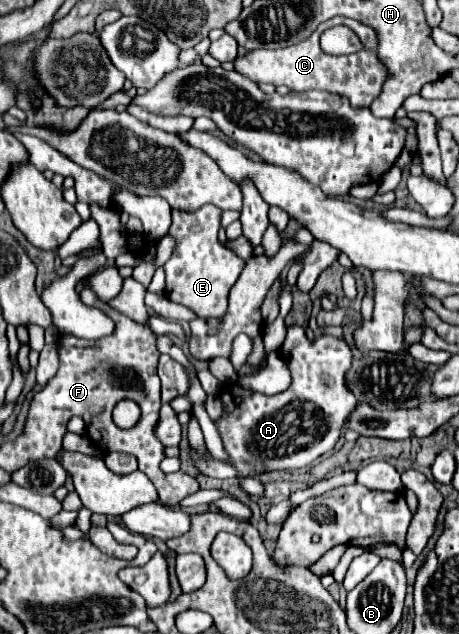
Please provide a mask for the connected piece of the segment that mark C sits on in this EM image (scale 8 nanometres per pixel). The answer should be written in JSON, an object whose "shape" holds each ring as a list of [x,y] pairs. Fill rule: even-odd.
{"shape":[[[336,16],[324,24],[320,24],[316,28],[316,32],[294,46],[288,48],[280,48],[280,50],[250,50],[244,56],[238,56],[234,60],[234,70],[240,72],[242,76],[254,80],[256,84],[274,84],[274,86],[288,86],[294,92],[306,92],[306,90],[326,90],[326,92],[334,92],[340,96],[346,96],[350,100],[352,106],[370,106],[372,100],[382,92],[382,84],[386,80],[386,68],[384,64],[378,60],[376,56],[376,32],[368,26],[364,26],[358,20],[352,18],[342,18]],[[332,26],[348,26],[364,44],[364,50],[348,54],[348,56],[330,56],[326,52],[322,52],[320,48],[320,34]]]}

